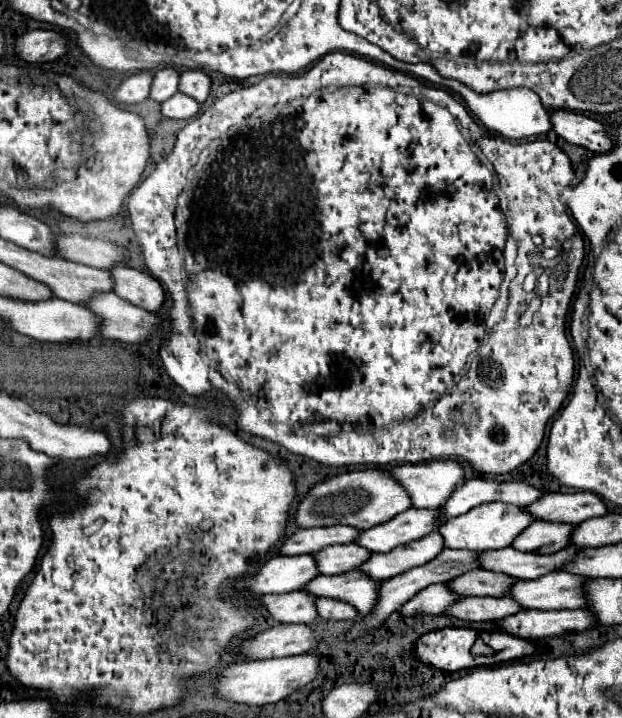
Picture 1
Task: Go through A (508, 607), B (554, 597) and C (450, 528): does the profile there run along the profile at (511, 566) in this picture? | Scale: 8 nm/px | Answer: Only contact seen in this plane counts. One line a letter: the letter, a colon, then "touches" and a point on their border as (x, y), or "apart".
A: apart
B: touches (538, 577)
C: touches (492, 549)

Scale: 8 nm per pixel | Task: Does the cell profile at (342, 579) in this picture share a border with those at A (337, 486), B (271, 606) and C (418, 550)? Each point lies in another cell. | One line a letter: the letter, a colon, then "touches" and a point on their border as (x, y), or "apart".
A: apart
B: touches (308, 593)
C: touches (366, 577)

